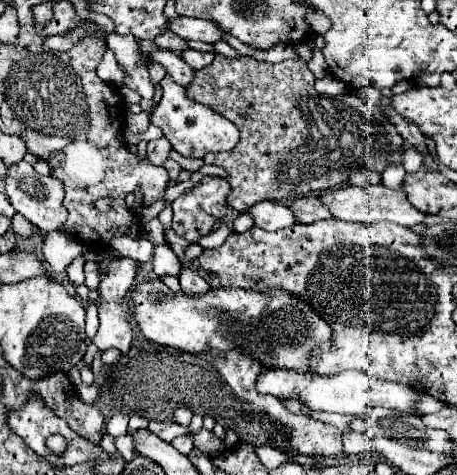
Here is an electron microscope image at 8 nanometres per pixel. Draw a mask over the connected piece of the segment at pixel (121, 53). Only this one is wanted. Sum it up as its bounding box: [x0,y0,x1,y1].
[105,33,153,113]

